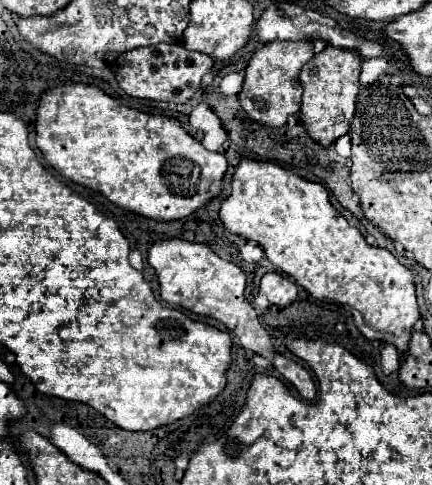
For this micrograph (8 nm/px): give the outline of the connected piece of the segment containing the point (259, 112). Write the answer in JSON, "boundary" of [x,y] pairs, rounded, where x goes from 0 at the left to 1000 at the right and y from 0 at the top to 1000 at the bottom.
{"boundary":[[[623,87],[604,103],[586,111],[567,140],[563,186],[553,190],[553,214],[567,235],[609,260],[655,260],[669,239],[678,239],[697,223],[697,173],[692,148],[697,136],[725,120],[725,87]]]}

